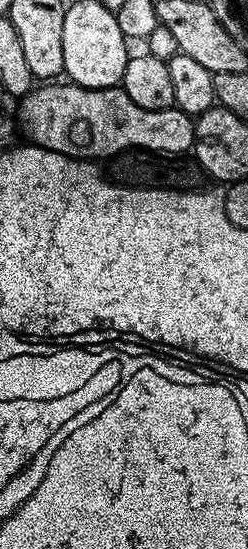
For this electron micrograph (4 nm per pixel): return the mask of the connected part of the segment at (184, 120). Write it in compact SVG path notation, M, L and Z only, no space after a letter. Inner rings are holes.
M47 82L28 92L20 104L23 105L19 108L19 120L30 143L80 160L95 162L100 159L98 156L118 157L128 150L181 156L190 153L195 146L192 117L176 107L141 110L121 86L82 88L70 82Z

